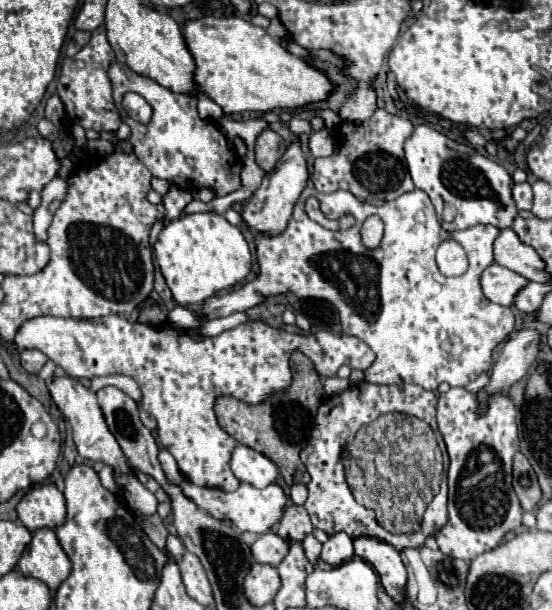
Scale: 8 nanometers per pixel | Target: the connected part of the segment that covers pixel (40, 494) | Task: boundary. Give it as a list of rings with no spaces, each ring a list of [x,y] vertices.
[[[37,484],[17,506],[19,520],[31,530],[57,528],[65,522],[65,498],[55,484]]]

